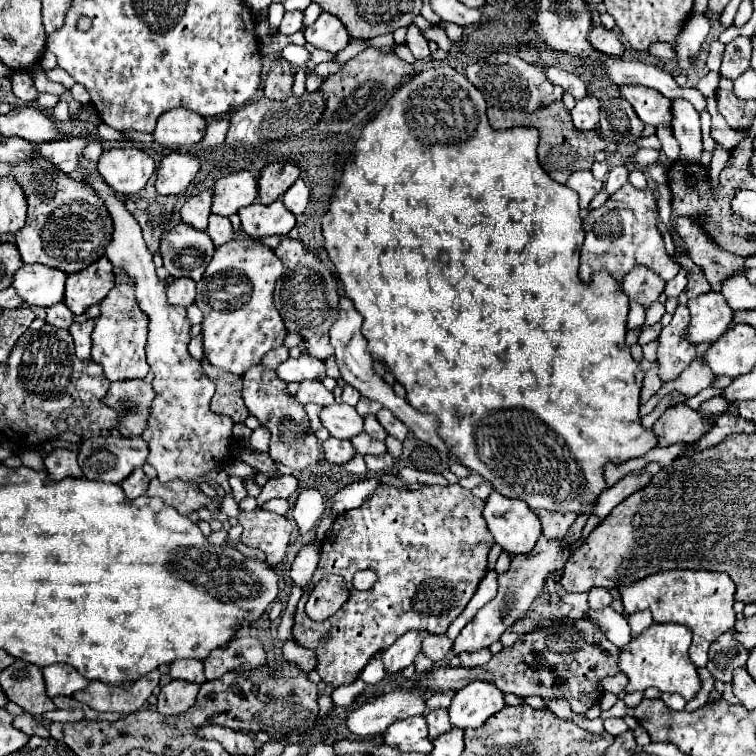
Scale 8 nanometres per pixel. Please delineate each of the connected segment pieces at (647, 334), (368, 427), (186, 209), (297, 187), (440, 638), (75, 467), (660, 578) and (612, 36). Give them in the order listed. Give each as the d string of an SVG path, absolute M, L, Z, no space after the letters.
M643 325L641 327L641 335L639 335L639 345L645 345L645 343L651 343L659 337L659 331L661 331L661 325Z
M367 415L367 417L365 417L365 431L367 431L373 439L379 439L379 441L385 441L385 437L387 437L385 429L381 427L381 423L377 421L375 415Z
M203 191L191 197L181 207L181 221L195 229L205 229L209 215L211 215L211 191Z
M297 179L297 181L287 189L287 193L281 197L281 201L283 201L283 205L285 205L291 213L295 213L295 215L303 213L305 207L307 207L307 201L309 201L309 189L307 189L307 185L305 185L301 179Z
M431 635L423 639L423 655L427 655L433 663L441 663L451 647L453 643L445 635Z
M63 447L51 451L45 457L45 469L55 481L63 477L83 477L83 471L79 469L79 463L77 463L77 453Z
M675 569L655 573L637 581L637 585L625 585L619 589L625 605L625 613L637 613L649 609L653 613L655 623L681 623L687 625L693 633L693 647L689 649L691 661L697 667L707 665L709 645L725 631L733 631L735 627L735 611L733 611L733 595L735 583L727 577L727 573L715 571L691 571L691 569Z
M603 27L591 29L589 41L591 41L591 45L593 45L599 53L605 53L605 55L617 57L617 55L621 55L621 53L625 51L625 49L623 49L623 43L621 43L619 37L617 37L617 33L615 33L615 31L607 31L607 29L603 29Z

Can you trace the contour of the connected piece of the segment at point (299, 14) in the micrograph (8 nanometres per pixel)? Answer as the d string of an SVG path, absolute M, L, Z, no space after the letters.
M285 11L277 33L293 35L295 31L301 31L301 29L303 29L303 11Z

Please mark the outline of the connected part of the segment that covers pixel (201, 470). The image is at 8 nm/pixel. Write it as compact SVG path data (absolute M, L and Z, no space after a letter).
M81 157L79 167L87 167L91 171L91 177L87 177L87 183L95 189L95 193L103 199L107 205L111 217L113 217L113 241L107 247L105 255L115 267L121 267L123 271L129 273L129 277L135 283L135 297L139 301L139 307L147 313L149 317L149 341L147 341L147 363L153 371L153 389L155 389L155 399L149 409L149 419L147 427L143 431L143 439L149 445L149 457L147 463L157 469L157 479L159 481L187 481L197 487L201 487L203 475L209 473L211 469L223 467L225 463L233 461L233 447L235 447L235 437L233 437L233 421L231 417L225 415L215 415L209 409L209 401L215 393L215 383L205 377L201 363L195 361L189 351L187 343L189 339L189 319L185 315L183 307L175 307L167 303L165 297L165 285L159 281L155 275L155 265L153 265L153 253L147 249L143 237L141 237L141 227L133 219L133 215L125 209L123 201L115 197L115 193L103 183L103 179L97 173L97 163L87 161Z

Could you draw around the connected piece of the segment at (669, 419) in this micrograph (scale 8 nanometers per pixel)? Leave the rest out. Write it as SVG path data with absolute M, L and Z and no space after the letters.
M687 405L669 407L653 425L657 447L669 447L675 443L693 443L711 427L707 415L699 415Z

